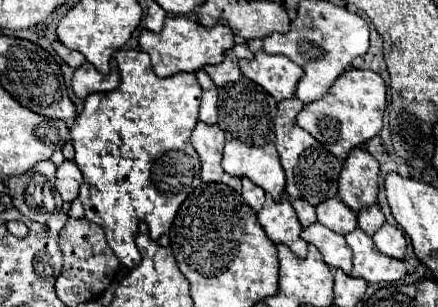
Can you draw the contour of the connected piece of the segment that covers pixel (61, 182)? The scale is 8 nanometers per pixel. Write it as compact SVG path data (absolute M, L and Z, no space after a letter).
M64 160L62 166L56 170L56 190L60 192L64 202L72 202L78 196L82 184L82 172L72 160Z

